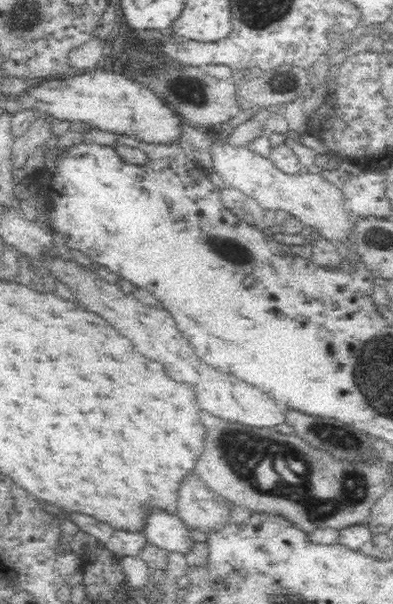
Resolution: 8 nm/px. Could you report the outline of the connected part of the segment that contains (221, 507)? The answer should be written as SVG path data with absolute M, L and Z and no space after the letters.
M190 473L178 489L179 519L194 533L214 530L229 521L229 501Z

